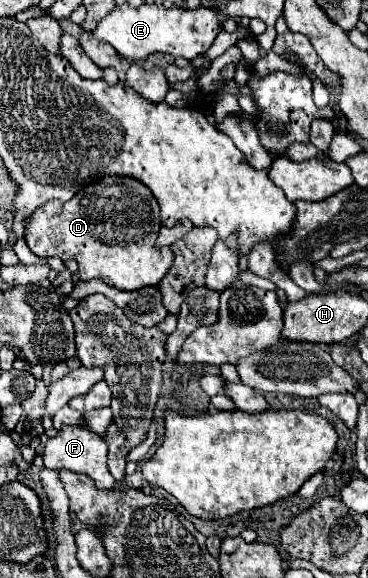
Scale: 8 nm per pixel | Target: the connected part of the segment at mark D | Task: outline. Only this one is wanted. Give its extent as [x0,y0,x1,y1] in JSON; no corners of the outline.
[25,176,173,292]

